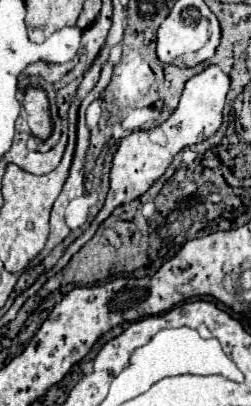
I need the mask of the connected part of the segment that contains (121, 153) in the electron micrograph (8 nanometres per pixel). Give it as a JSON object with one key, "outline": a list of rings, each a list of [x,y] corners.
{"outline":[[[211,64],[203,72],[199,72],[193,78],[187,80],[185,90],[181,94],[181,102],[179,102],[177,110],[171,114],[171,118],[167,122],[159,124],[157,128],[153,128],[149,132],[147,130],[145,132],[139,130],[139,132],[131,132],[127,138],[123,138],[119,142],[119,148],[117,148],[115,156],[113,156],[111,188],[109,188],[105,206],[101,208],[97,218],[91,222],[91,226],[83,232],[83,236],[77,238],[65,252],[71,252],[71,256],[73,256],[87,240],[93,238],[93,234],[97,232],[99,224],[105,218],[109,218],[111,212],[117,206],[127,204],[127,202],[139,198],[141,194],[145,194],[151,188],[151,184],[163,176],[163,172],[167,170],[167,166],[171,164],[171,160],[175,158],[175,154],[181,148],[197,144],[197,142],[203,142],[205,138],[213,136],[221,126],[221,112],[223,112],[229,88],[231,88],[231,78],[227,74],[223,74],[219,66]]]}

